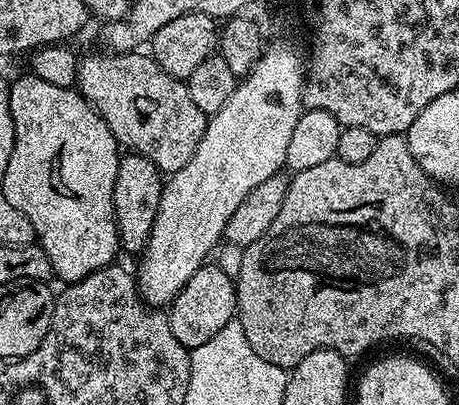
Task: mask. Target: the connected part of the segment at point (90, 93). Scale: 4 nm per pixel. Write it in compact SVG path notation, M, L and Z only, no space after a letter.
M105 51L105 54L89 53L86 57L82 56L77 62L75 88L84 97L85 102L107 123L118 146L143 154L147 159L151 159L151 163L155 163L155 167L160 169L162 174L172 175L184 167L191 155L195 155L199 139L203 139L205 134L207 115L199 111L199 107L195 107L189 86L182 78L167 75L167 71L163 71L163 67L159 67L159 63L155 63L152 56L145 54L144 57L143 54L141 51Z

